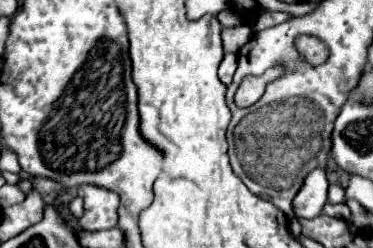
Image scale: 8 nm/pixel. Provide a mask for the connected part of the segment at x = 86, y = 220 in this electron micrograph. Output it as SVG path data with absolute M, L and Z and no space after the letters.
M82 185L80 187L80 197L84 199L84 215L80 217L82 227L86 231L102 231L102 229L112 229L116 227L118 221L118 203L120 197L108 189L94 191L96 185Z

